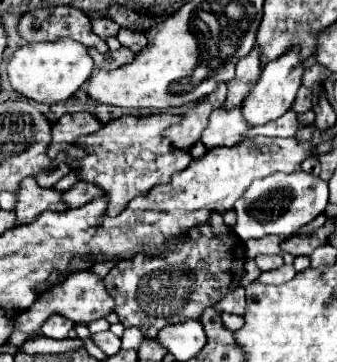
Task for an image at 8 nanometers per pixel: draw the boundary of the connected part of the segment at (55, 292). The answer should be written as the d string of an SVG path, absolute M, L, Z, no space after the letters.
M81 271L81 273L73 273L69 275L59 287L53 287L47 295L43 295L43 299L35 301L29 311L21 313L17 317L17 329L19 331L25 331L25 333L33 333L37 329L41 329L41 325L45 323L45 319L53 313L59 313L59 315L67 315L71 321L85 321L85 323L91 323L95 319L101 319L101 317L107 317L109 313L115 311L115 305L113 305L113 299L109 295L109 291L105 289L103 285L103 279L99 279L93 271Z

